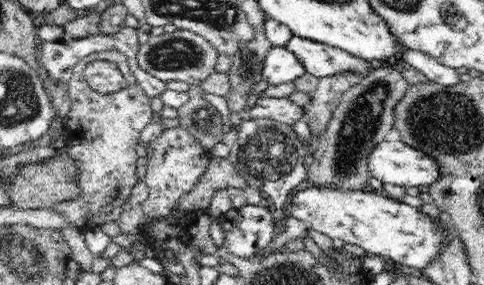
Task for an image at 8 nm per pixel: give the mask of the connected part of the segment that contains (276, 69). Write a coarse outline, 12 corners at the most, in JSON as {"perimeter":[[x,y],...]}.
{"perimeter":[[272,47],[265,59],[269,83],[295,81],[307,73],[287,47]]}

